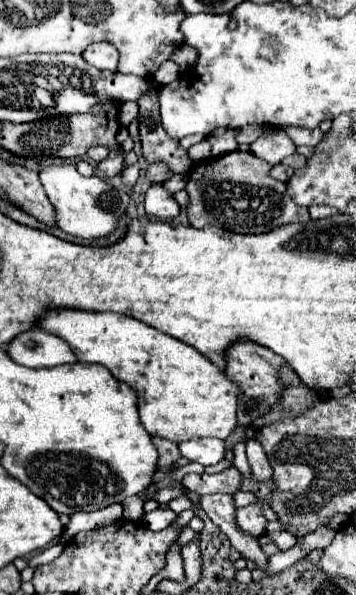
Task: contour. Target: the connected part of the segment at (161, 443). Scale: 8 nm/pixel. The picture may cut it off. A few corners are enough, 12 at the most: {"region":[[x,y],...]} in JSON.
{"region":[[152,438],[158,450],[158,470],[180,458],[178,446],[164,438]]}

